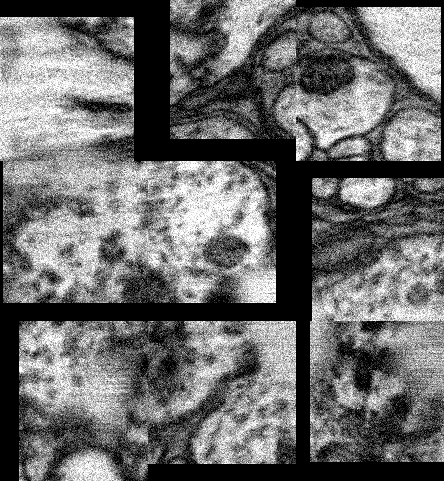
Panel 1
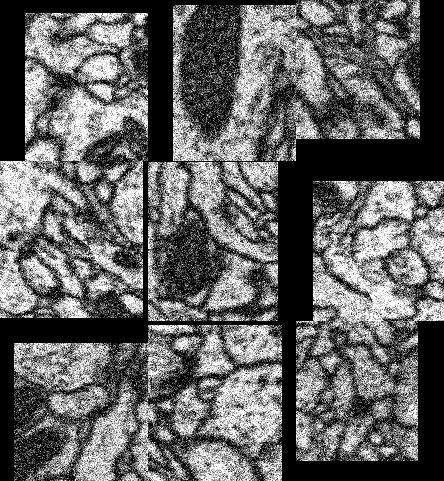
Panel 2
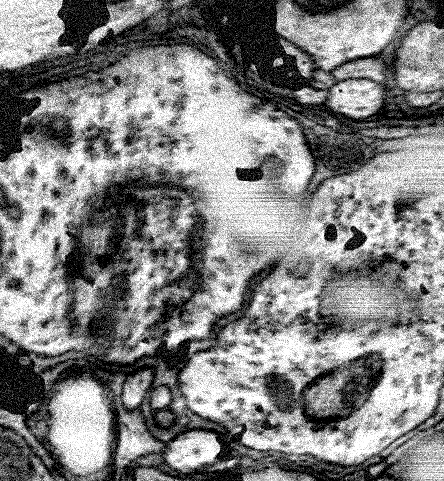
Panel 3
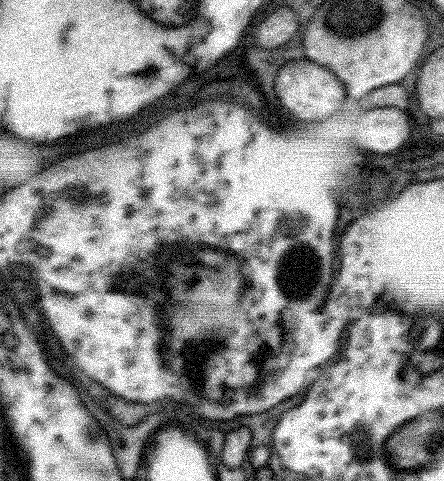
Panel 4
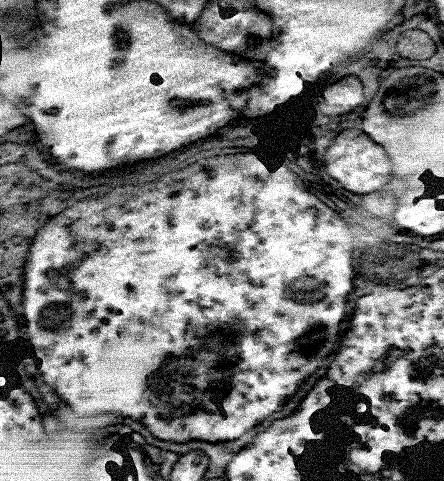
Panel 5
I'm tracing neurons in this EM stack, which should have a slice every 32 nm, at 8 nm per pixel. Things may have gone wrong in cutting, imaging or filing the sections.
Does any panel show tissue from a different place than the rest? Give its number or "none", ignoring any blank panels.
2

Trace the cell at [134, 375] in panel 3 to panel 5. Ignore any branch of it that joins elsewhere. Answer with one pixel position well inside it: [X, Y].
[190, 469]

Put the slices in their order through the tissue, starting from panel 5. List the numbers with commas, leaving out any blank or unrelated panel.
5, 1, 4, 3

